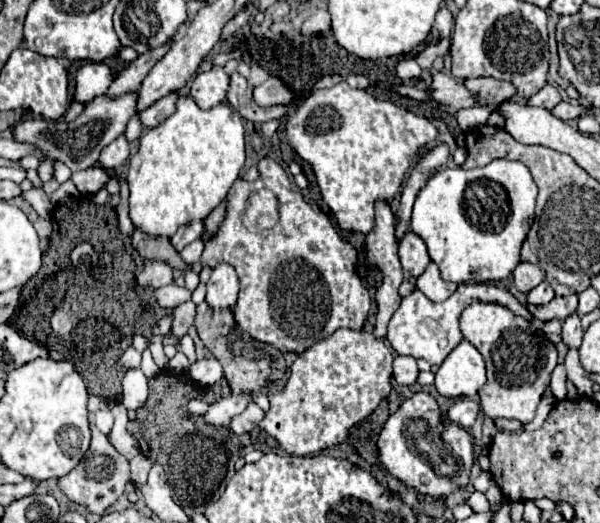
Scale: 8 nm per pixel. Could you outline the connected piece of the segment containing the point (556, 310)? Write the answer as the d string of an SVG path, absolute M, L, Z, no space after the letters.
M569 294L569 296L557 296L545 304L545 306L533 306L527 304L527 310L531 312L531 316L537 322L547 322L547 320L565 320L571 312L575 312L578 307L577 294Z

